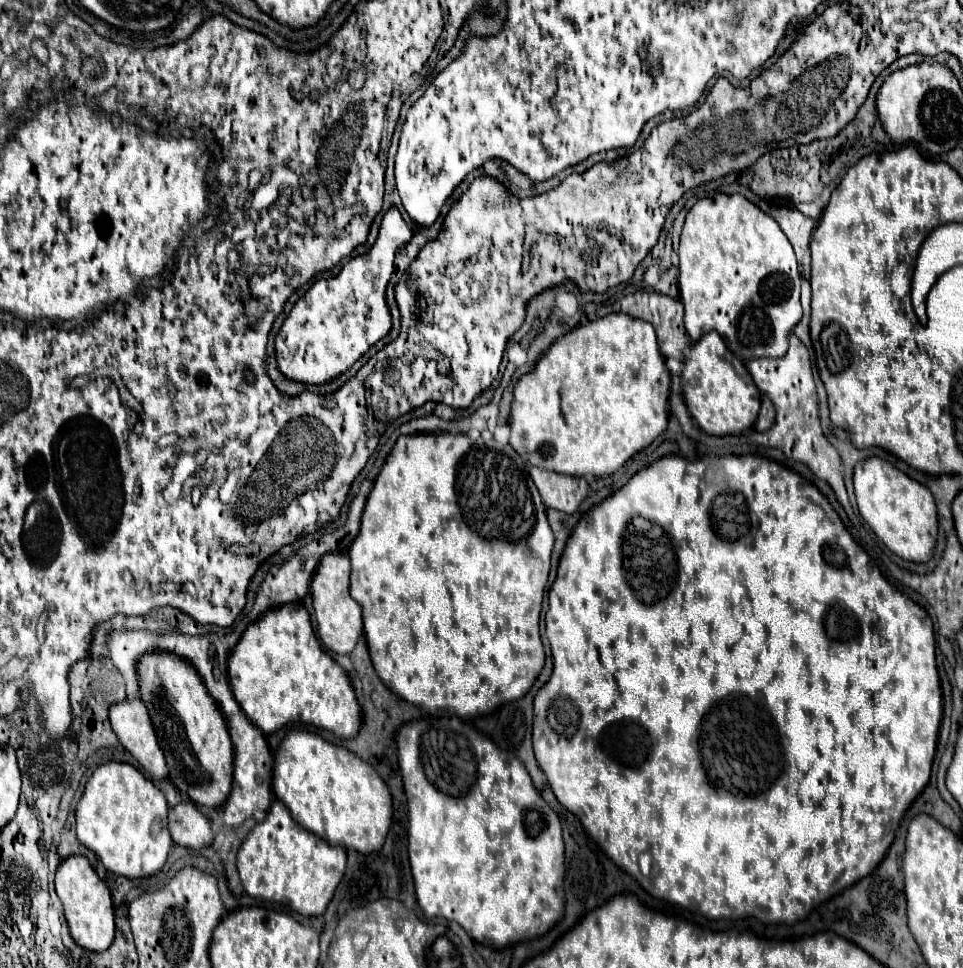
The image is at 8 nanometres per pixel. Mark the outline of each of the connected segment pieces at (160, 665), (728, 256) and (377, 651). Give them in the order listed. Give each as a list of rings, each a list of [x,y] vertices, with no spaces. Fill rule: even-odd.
[[[153,650],[137,660],[141,700],[153,720],[159,746],[169,766],[169,780],[199,806],[219,808],[233,782],[233,744],[217,702],[207,694],[197,670],[181,656]]]
[[[717,194],[697,200],[683,224],[679,260],[679,298],[685,304],[685,330],[693,342],[717,330],[727,342],[727,348],[733,354],[741,354],[737,356],[739,360],[761,356],[781,358],[787,352],[787,334],[801,320],[801,276],[793,248],[769,214],[739,194]]]
[[[433,432],[433,434],[413,434],[401,436],[391,450],[385,466],[381,468],[373,490],[367,498],[361,530],[349,548],[351,558],[351,598],[363,610],[363,632],[371,662],[383,684],[397,692],[403,700],[427,710],[453,710],[459,718],[471,720],[491,712],[503,702],[521,698],[539,676],[545,664],[543,642],[539,634],[539,614],[543,606],[543,590],[549,576],[549,558],[553,550],[553,532],[547,524],[547,514],[539,490],[531,482],[527,464],[511,448],[503,446],[497,440],[471,440],[463,434]]]

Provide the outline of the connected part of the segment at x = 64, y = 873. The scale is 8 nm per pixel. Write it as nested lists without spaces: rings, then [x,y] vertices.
[[[69,856],[65,858],[55,874],[55,890],[63,902],[65,918],[69,924],[71,938],[85,950],[103,952],[111,946],[115,936],[115,914],[109,888],[99,880],[97,872],[91,868],[87,858]]]

